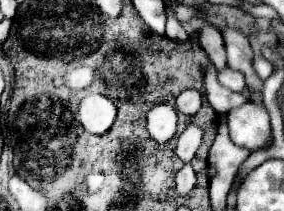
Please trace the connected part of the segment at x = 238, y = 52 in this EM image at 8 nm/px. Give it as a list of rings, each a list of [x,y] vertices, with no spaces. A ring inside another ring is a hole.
[[[227,24],[221,26],[221,34],[223,34],[223,40],[225,40],[225,48],[227,48],[227,64],[239,72],[245,74],[245,80],[247,80],[247,86],[253,90],[253,102],[261,102],[261,88],[263,88],[263,82],[259,80],[259,76],[253,72],[251,68],[251,56],[253,56],[253,50],[251,50],[251,44],[249,44],[249,38],[243,36],[241,32],[229,28]]]

